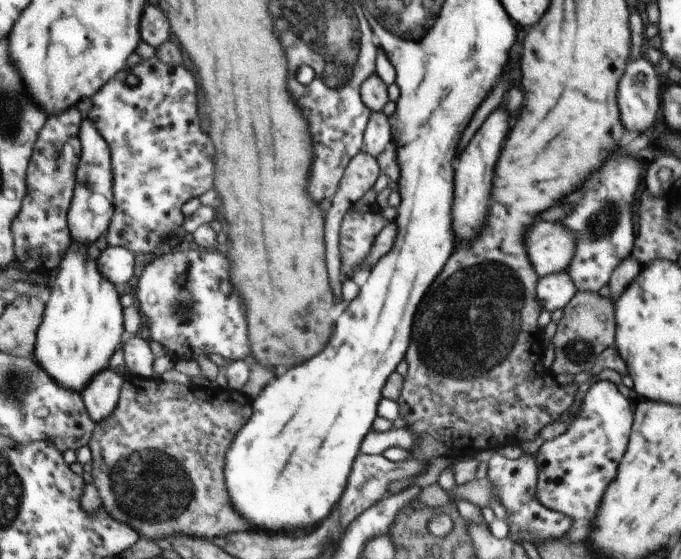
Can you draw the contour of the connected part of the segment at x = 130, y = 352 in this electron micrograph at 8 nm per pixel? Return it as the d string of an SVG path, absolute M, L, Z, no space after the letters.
M127 336L123 339L125 366L131 373L131 376L137 376L143 379L154 379L156 373L152 364L154 364L154 354L150 349L150 343L138 336Z

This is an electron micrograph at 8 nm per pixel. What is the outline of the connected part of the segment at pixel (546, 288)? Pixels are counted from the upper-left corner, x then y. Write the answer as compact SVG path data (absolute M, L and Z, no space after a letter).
M566 272L539 278L536 287L537 302L543 309L554 312L562 310L578 292L572 277Z

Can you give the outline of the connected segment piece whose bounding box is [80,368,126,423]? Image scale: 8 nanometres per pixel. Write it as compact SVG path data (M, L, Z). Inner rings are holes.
M104 369L80 393L94 422L101 423L116 410L125 379L117 370Z

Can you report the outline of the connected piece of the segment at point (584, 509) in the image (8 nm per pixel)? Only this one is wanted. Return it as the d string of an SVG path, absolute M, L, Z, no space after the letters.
M598 380L583 395L579 414L570 420L567 431L545 441L539 448L536 457L540 466L538 500L546 508L568 515L575 522L591 522L606 487L615 479L632 425L630 402L618 391L617 384Z

